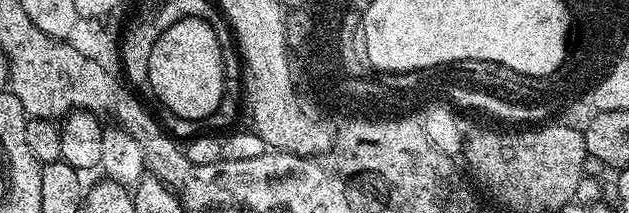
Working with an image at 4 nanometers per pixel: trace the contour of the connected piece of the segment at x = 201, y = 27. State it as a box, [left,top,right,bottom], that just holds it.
[150,17,226,122]

